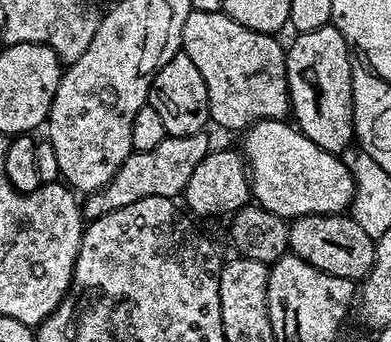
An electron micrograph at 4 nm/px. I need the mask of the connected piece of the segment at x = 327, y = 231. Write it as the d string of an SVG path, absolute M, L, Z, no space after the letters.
M313 213L293 218L289 222L289 252L312 263L328 275L346 277L352 282L365 278L374 266L375 238L370 237L350 215L341 213Z

